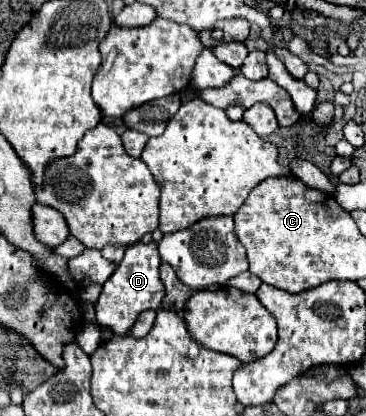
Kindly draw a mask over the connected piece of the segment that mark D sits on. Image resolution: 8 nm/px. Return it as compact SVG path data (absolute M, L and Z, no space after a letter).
M137 242L127 246L125 258L113 272L113 276L103 284L103 290L99 294L95 312L97 312L97 322L103 326L109 326L113 332L119 336L127 334L129 328L133 326L135 318L143 310L159 310L161 308L161 298L165 294L165 288L159 280L159 250L155 242Z

